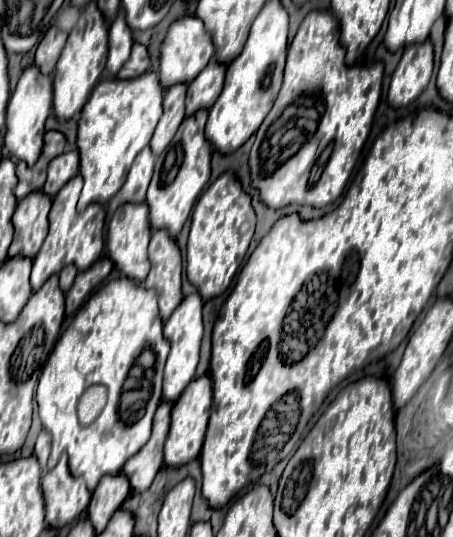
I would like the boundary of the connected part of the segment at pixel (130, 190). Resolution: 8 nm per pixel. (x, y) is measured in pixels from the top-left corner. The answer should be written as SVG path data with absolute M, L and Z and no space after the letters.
M145 147L139 153L139 157L135 157L131 171L127 175L127 181L123 183L119 193L113 197L109 211L107 211L107 219L111 217L111 213L121 203L137 203L137 201L141 203L141 201L145 201L145 191L147 191L147 185L149 185L151 175L153 175L153 163L155 163L155 157L153 157L151 149Z

